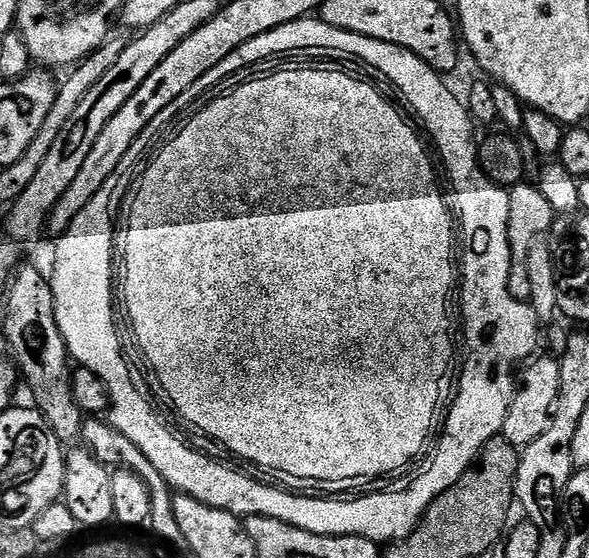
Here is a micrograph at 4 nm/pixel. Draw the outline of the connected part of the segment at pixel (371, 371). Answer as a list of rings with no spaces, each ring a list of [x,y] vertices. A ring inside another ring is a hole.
[[[303,18],[276,26],[276,30],[268,30],[268,34],[260,34],[260,38],[244,42],[244,46],[228,54],[220,66],[212,66],[200,82],[184,90],[176,102],[171,102],[166,109],[160,110],[160,114],[156,114],[156,118],[152,118],[152,122],[148,122],[144,134],[128,146],[128,154],[124,154],[122,159],[122,168],[125,169],[145,146],[151,169],[146,180],[138,180],[138,176],[130,176],[122,170],[116,172],[108,178],[108,182],[104,182],[100,194],[84,206],[68,231],[57,237],[54,276],[49,277],[49,282],[54,295],[56,320],[70,359],[75,365],[92,370],[92,374],[105,382],[110,395],[109,423],[130,436],[165,480],[172,472],[178,472],[180,464],[202,464],[198,474],[202,480],[173,480],[170,487],[175,493],[191,496],[196,498],[196,502],[204,502],[204,506],[231,512],[239,518],[276,518],[300,530],[320,534],[318,518],[312,526],[310,506],[342,504],[342,490],[328,490],[328,498],[314,498],[314,480],[310,480],[310,488],[302,488],[306,480],[290,480],[290,492],[286,492],[286,480],[275,480],[271,490],[270,480],[252,481],[250,476],[246,476],[246,460],[240,460],[240,448],[250,448],[250,454],[266,456],[266,464],[290,464],[290,472],[324,473],[324,464],[330,464],[330,472],[356,473],[371,469],[369,477],[372,480],[378,480],[378,475],[386,476],[385,472],[398,470],[394,468],[390,455],[404,456],[410,454],[410,448],[418,448],[418,432],[426,428],[426,408],[435,404],[434,382],[442,382],[444,360],[449,357],[448,324],[443,317],[443,305],[447,301],[449,285],[450,223],[446,220],[446,212],[442,212],[438,192],[434,192],[434,180],[430,180],[430,168],[426,168],[422,148],[414,144],[414,136],[406,134],[406,128],[402,128],[398,116],[386,108],[386,104],[394,104],[394,100],[406,100],[406,104],[410,104],[410,108],[426,120],[430,132],[434,132],[440,154],[446,155],[446,164],[450,164],[450,172],[454,172],[457,191],[453,197],[462,205],[466,218],[466,236],[470,240],[470,253],[466,256],[466,320],[470,320],[470,344],[474,344],[474,349],[468,354],[470,368],[464,370],[466,384],[464,399],[459,401],[456,410],[458,424],[466,424],[466,448],[474,448],[478,452],[501,433],[516,387],[514,367],[521,360],[529,361],[535,355],[540,323],[530,304],[518,304],[517,298],[510,293],[510,193],[483,174],[478,164],[479,141],[476,136],[474,140],[476,125],[465,103],[459,97],[457,100],[442,80],[445,79],[440,73],[416,54],[400,46],[392,46],[392,42],[380,42],[376,38],[364,38],[364,34],[336,30],[336,26],[328,26],[320,18]],[[178,136],[182,136],[182,140],[173,144],[170,140]],[[132,188],[142,188],[142,196],[136,194],[136,190],[132,192]],[[118,200],[138,200],[138,204],[134,204],[134,229],[130,232],[130,270],[112,270],[112,300],[116,302],[116,316],[124,322],[124,330],[130,334],[124,338],[128,354],[120,354],[120,360],[118,344],[114,344],[114,328],[110,328],[110,288],[106,288],[106,276],[110,276],[110,216],[112,206]],[[334,356],[346,356],[347,365],[337,368],[338,360]],[[382,464],[386,464],[385,470],[376,470]]]

